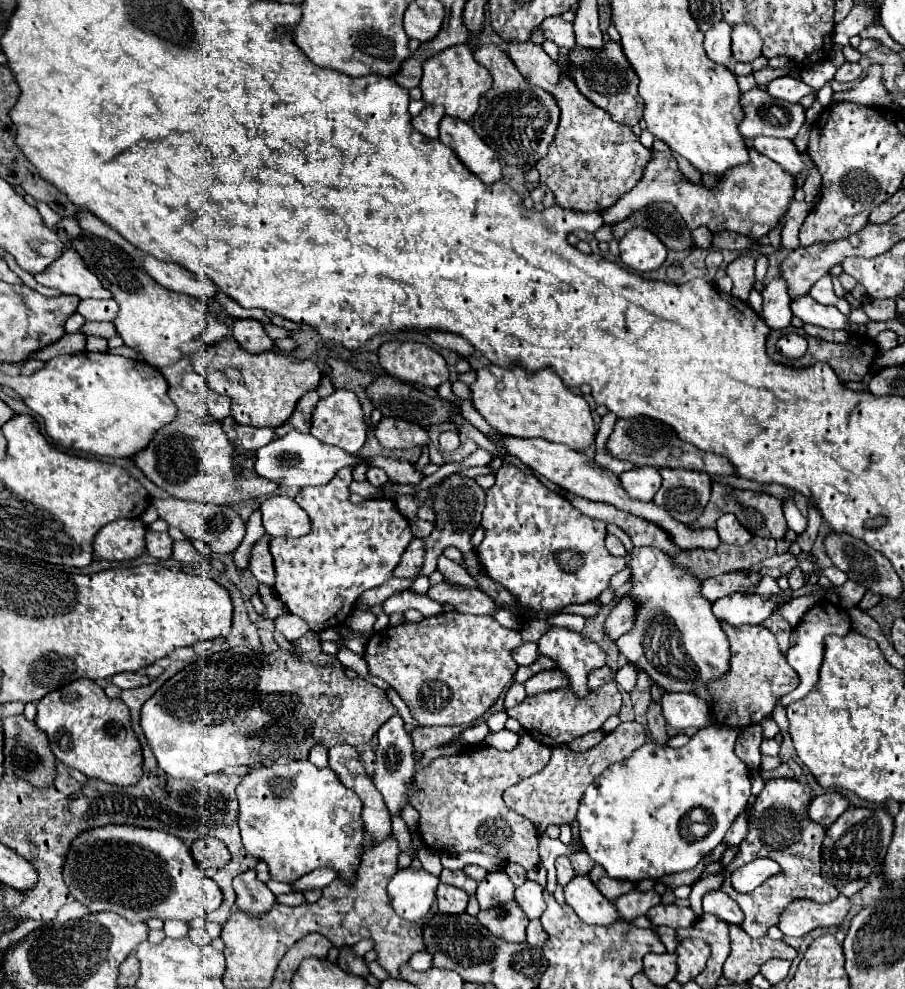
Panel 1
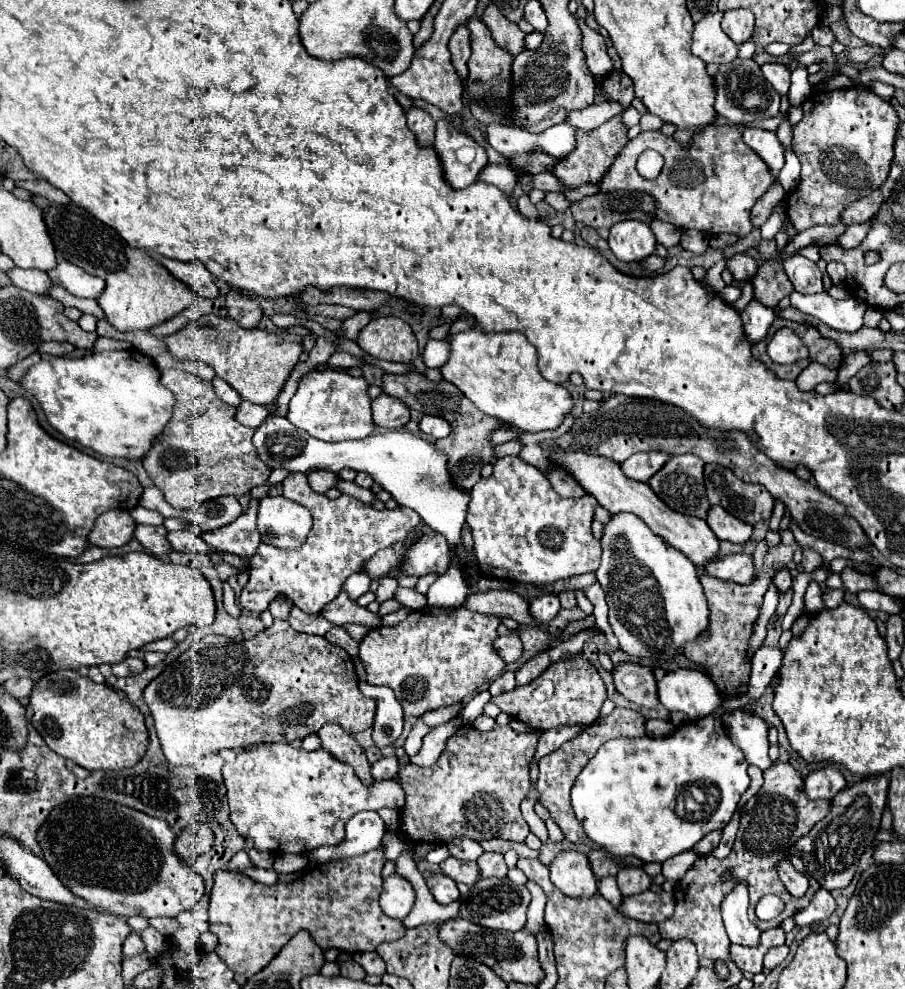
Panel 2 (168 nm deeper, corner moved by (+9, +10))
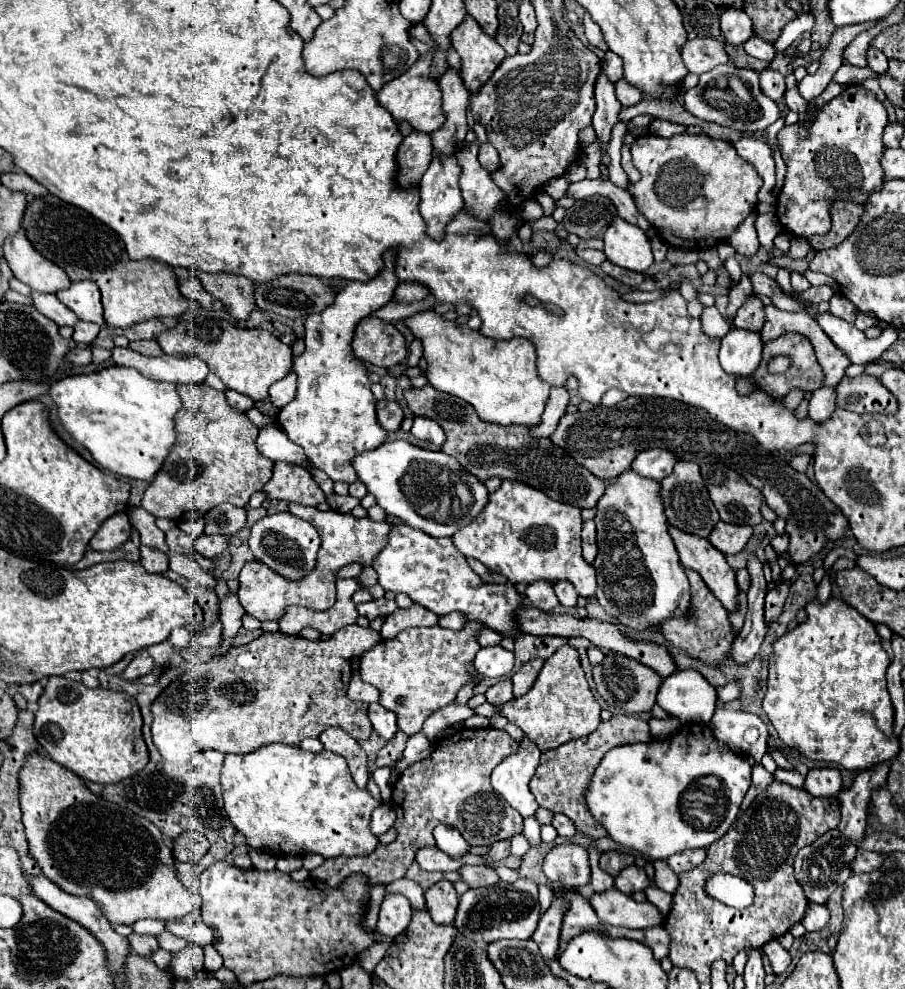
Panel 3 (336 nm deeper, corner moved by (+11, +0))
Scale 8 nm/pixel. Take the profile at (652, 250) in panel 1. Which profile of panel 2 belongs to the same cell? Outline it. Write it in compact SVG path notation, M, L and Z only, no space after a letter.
M623 220L611 228L609 248L621 262L641 262L655 252L655 246L657 246L655 234L651 232L651 228L647 224L643 224L639 220Z

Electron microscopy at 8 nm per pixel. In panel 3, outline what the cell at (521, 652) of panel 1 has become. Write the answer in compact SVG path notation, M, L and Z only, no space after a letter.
M487 646L487 648L479 648L475 658L473 658L473 668L481 674L481 676L505 676L513 670L513 662L515 656L513 652L505 650L503 646Z

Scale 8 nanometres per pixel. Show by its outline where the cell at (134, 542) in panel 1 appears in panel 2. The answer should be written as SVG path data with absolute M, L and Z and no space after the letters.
M111 510L103 512L99 520L95 520L95 528L89 534L89 542L99 548L119 548L133 538L135 520L127 510Z

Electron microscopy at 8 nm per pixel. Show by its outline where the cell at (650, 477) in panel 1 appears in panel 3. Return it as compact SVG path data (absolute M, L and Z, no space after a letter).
M643 450L633 460L631 468L645 478L663 480L669 472L673 472L675 462L677 462L677 456L669 454L667 450Z

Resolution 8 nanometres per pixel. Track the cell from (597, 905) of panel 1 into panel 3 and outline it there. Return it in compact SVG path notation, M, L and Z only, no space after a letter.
M579 844L553 846L545 856L543 870L551 882L561 882L567 888L583 888L591 880L587 850Z

